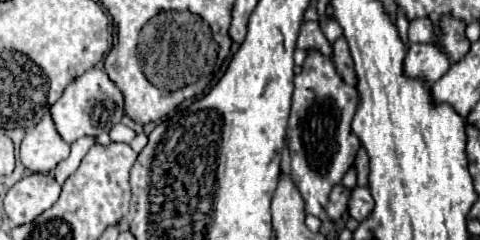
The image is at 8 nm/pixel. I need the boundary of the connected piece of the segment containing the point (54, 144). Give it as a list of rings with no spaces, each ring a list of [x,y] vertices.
[[[45,113],[21,141],[21,161],[33,173],[49,173],[59,161],[67,159],[69,145],[57,133],[53,119]]]

